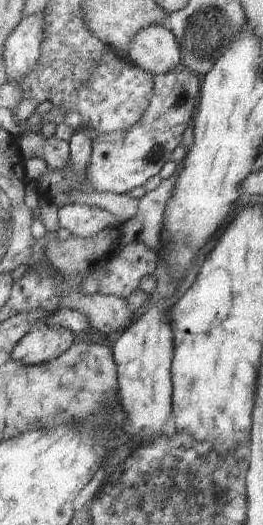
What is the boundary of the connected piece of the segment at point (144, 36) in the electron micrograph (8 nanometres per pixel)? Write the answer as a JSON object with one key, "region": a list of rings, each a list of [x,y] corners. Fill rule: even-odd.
{"region":[[[162,25],[139,31],[129,53],[135,65],[156,76],[183,68],[184,49],[177,35]]]}

